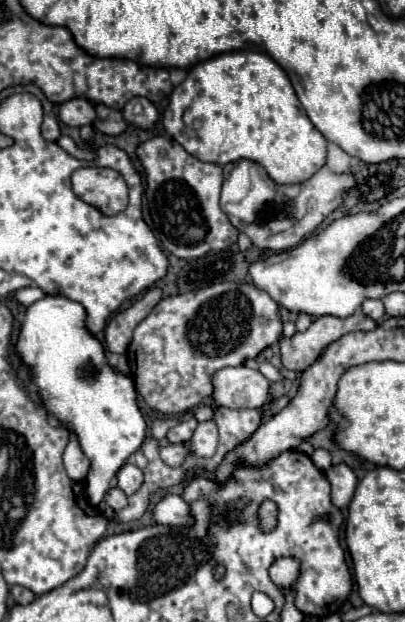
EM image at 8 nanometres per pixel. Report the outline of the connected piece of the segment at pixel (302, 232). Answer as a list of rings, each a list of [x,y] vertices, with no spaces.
[[[250,160],[224,165],[223,174],[221,208],[240,232],[250,236],[253,246],[262,250],[288,250],[298,246],[298,242],[314,232],[314,228],[346,200],[348,190],[356,184],[354,174],[334,174],[328,166],[322,166],[306,182],[276,184],[259,164]]]

